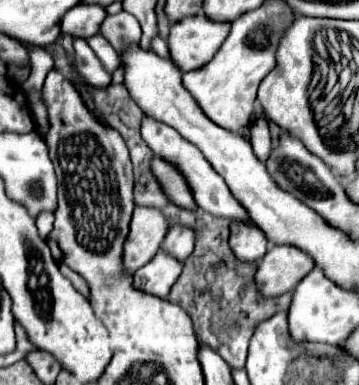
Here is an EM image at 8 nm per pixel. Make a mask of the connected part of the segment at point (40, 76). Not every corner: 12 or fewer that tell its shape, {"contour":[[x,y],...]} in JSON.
{"contour":[[29,46],[32,71],[22,85],[26,94],[41,90],[54,60],[46,50]]}

